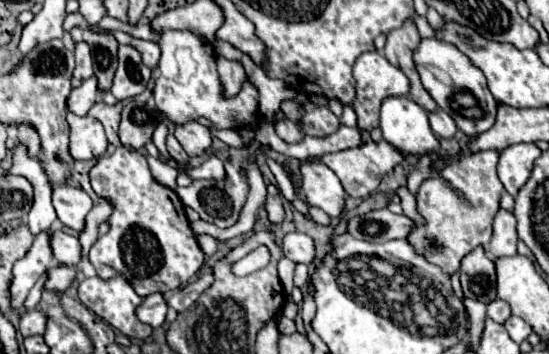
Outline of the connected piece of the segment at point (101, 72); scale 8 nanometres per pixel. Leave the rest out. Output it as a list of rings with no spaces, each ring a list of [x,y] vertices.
[[[72,28],[70,30],[72,40],[84,40],[92,48],[94,58],[94,74],[100,82],[100,90],[106,92],[112,86],[112,78],[118,66],[118,42],[112,34],[98,34],[92,30]]]

